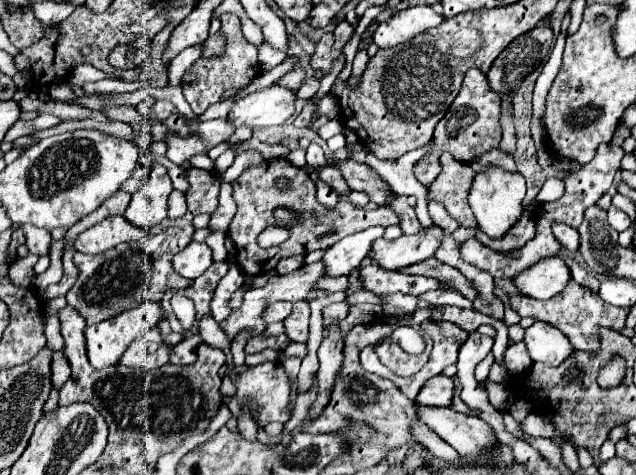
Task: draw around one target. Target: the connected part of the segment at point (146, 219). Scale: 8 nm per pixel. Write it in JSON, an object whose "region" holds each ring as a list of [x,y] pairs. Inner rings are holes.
{"region":[[[154,164],[150,178],[132,196],[130,206],[122,214],[130,224],[150,230],[166,218],[168,196],[172,192],[172,182],[164,166]]]}

